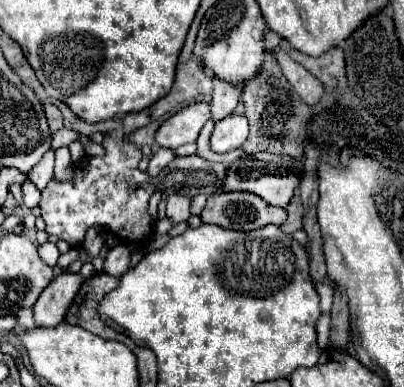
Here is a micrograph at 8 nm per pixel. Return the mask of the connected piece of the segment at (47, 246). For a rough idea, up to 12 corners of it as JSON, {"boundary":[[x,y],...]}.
{"boundary":[[53,242],[39,246],[39,254],[49,266],[59,260],[59,250]]}

